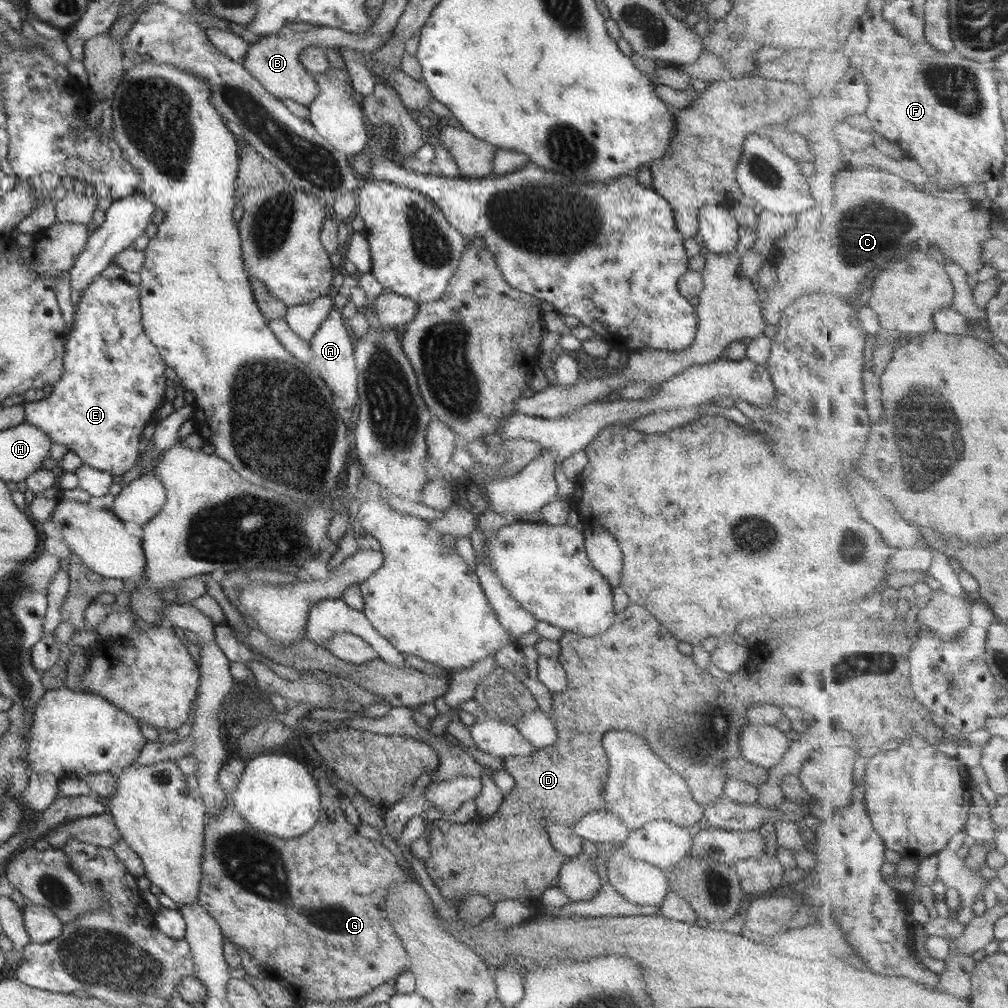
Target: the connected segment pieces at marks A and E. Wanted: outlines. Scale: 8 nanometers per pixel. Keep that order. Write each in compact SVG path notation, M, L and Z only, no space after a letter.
M332 306L324 322L314 332L313 338L308 342L311 367L316 371L317 376L323 380L326 388L331 390L332 395L337 395L347 408L357 407L357 371L354 359L353 336L340 315L340 310Z
M99 275L89 282L89 286L85 286L85 290L81 290L80 295L73 299L73 304L73 324L71 324L70 330L67 329L67 336L64 340L61 378L52 385L51 393L47 398L43 397L38 401L21 403L21 406L24 408L24 422L32 424L39 430L42 430L50 438L51 442L62 444L69 452L77 454L82 460L82 464L90 466L95 470L109 473L118 479L120 475L127 472L137 463L139 457L139 448L137 448L137 446L139 446L139 436L141 436L143 428L145 428L149 422L155 423L157 421L157 418L155 418L156 412L165 401L163 393L165 392L165 387L168 385L163 375L163 370L165 370L166 365L142 329L140 298L137 287L123 282L119 277L103 278L103 276Z

